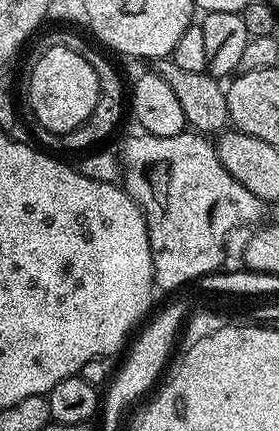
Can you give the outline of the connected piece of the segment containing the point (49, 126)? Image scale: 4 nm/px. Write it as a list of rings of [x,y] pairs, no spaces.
[[[50,47],[37,55],[30,70],[30,110],[34,118],[55,136],[72,132],[88,120],[98,96],[95,63],[70,47]]]

